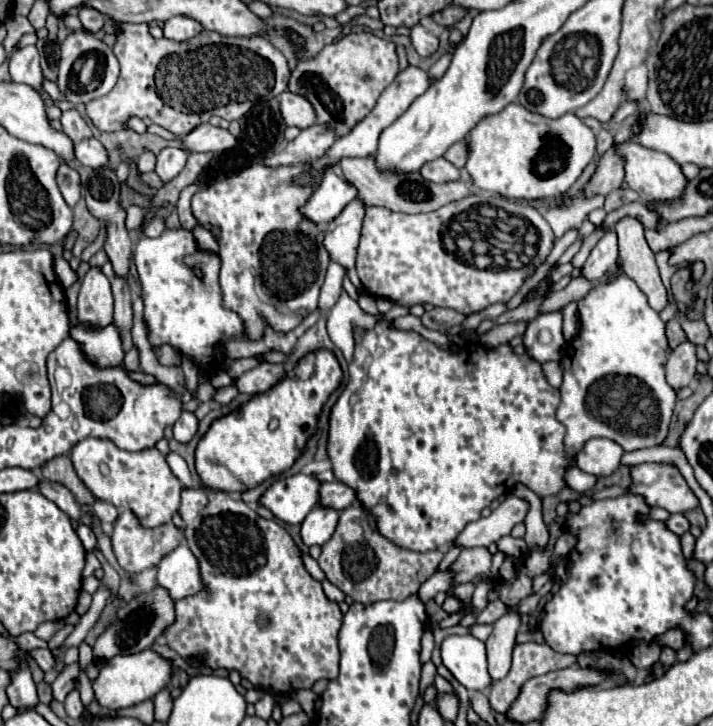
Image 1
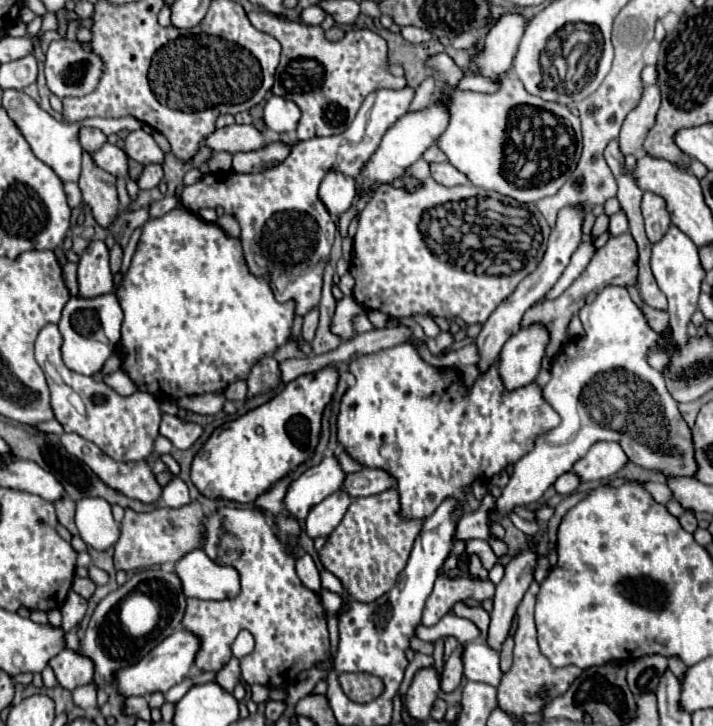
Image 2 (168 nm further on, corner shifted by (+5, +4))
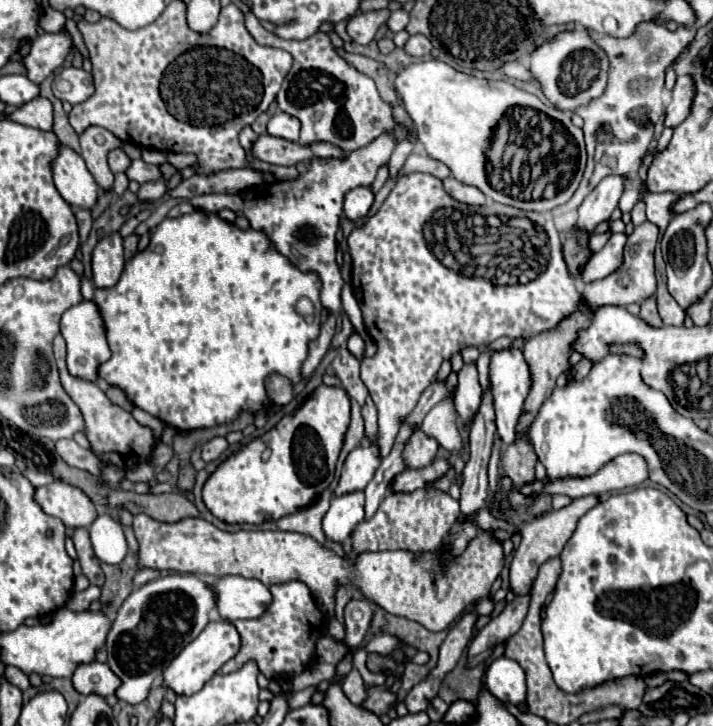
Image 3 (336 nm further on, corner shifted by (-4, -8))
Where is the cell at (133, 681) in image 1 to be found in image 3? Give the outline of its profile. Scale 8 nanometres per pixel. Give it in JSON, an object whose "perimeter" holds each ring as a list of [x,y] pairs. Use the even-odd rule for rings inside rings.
{"perimeter":[[[211,620],[205,630],[183,648],[183,652],[167,666],[167,670],[163,672],[163,684],[173,688],[177,694],[185,694],[191,696],[195,692],[199,692],[199,688],[203,688],[203,684],[227,662],[231,660],[241,648],[241,636],[237,632],[237,628],[229,622],[229,620]]]}

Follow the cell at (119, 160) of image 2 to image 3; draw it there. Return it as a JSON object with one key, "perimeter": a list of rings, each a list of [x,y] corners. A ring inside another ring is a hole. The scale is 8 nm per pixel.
{"perimeter":[[[133,160],[131,168],[127,170],[127,176],[129,176],[129,180],[137,180],[139,184],[145,184],[149,180],[161,180],[161,170],[159,170],[159,166],[147,164],[143,160]]]}

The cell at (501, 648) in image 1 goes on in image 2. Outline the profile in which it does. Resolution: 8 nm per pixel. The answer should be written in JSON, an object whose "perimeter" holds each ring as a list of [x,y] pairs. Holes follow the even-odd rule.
{"perimeter":[[[532,548],[522,550],[506,566],[504,578],[496,586],[494,610],[490,612],[490,628],[488,628],[488,636],[486,636],[486,644],[496,652],[500,652],[504,640],[508,638],[516,608],[522,602],[522,596],[528,590],[530,582],[534,580],[534,576],[532,576],[534,566],[536,566],[534,550]]]}

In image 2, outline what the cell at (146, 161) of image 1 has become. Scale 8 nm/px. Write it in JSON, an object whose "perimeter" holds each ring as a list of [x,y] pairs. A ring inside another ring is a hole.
{"perimeter":[[[142,128],[128,134],[128,138],[126,138],[126,154],[132,160],[140,162],[140,164],[150,164],[150,162],[162,164],[162,158],[164,158],[164,152],[156,150],[154,138]]]}

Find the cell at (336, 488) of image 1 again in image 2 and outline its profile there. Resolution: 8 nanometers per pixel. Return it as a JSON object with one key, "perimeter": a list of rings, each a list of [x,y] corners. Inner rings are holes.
{"perimeter":[[[362,468],[360,472],[348,474],[344,478],[342,490],[350,496],[350,498],[358,498],[358,496],[372,496],[372,494],[380,494],[388,488],[394,486],[394,480],[390,476],[386,476],[384,470],[372,470],[372,468]]]}

